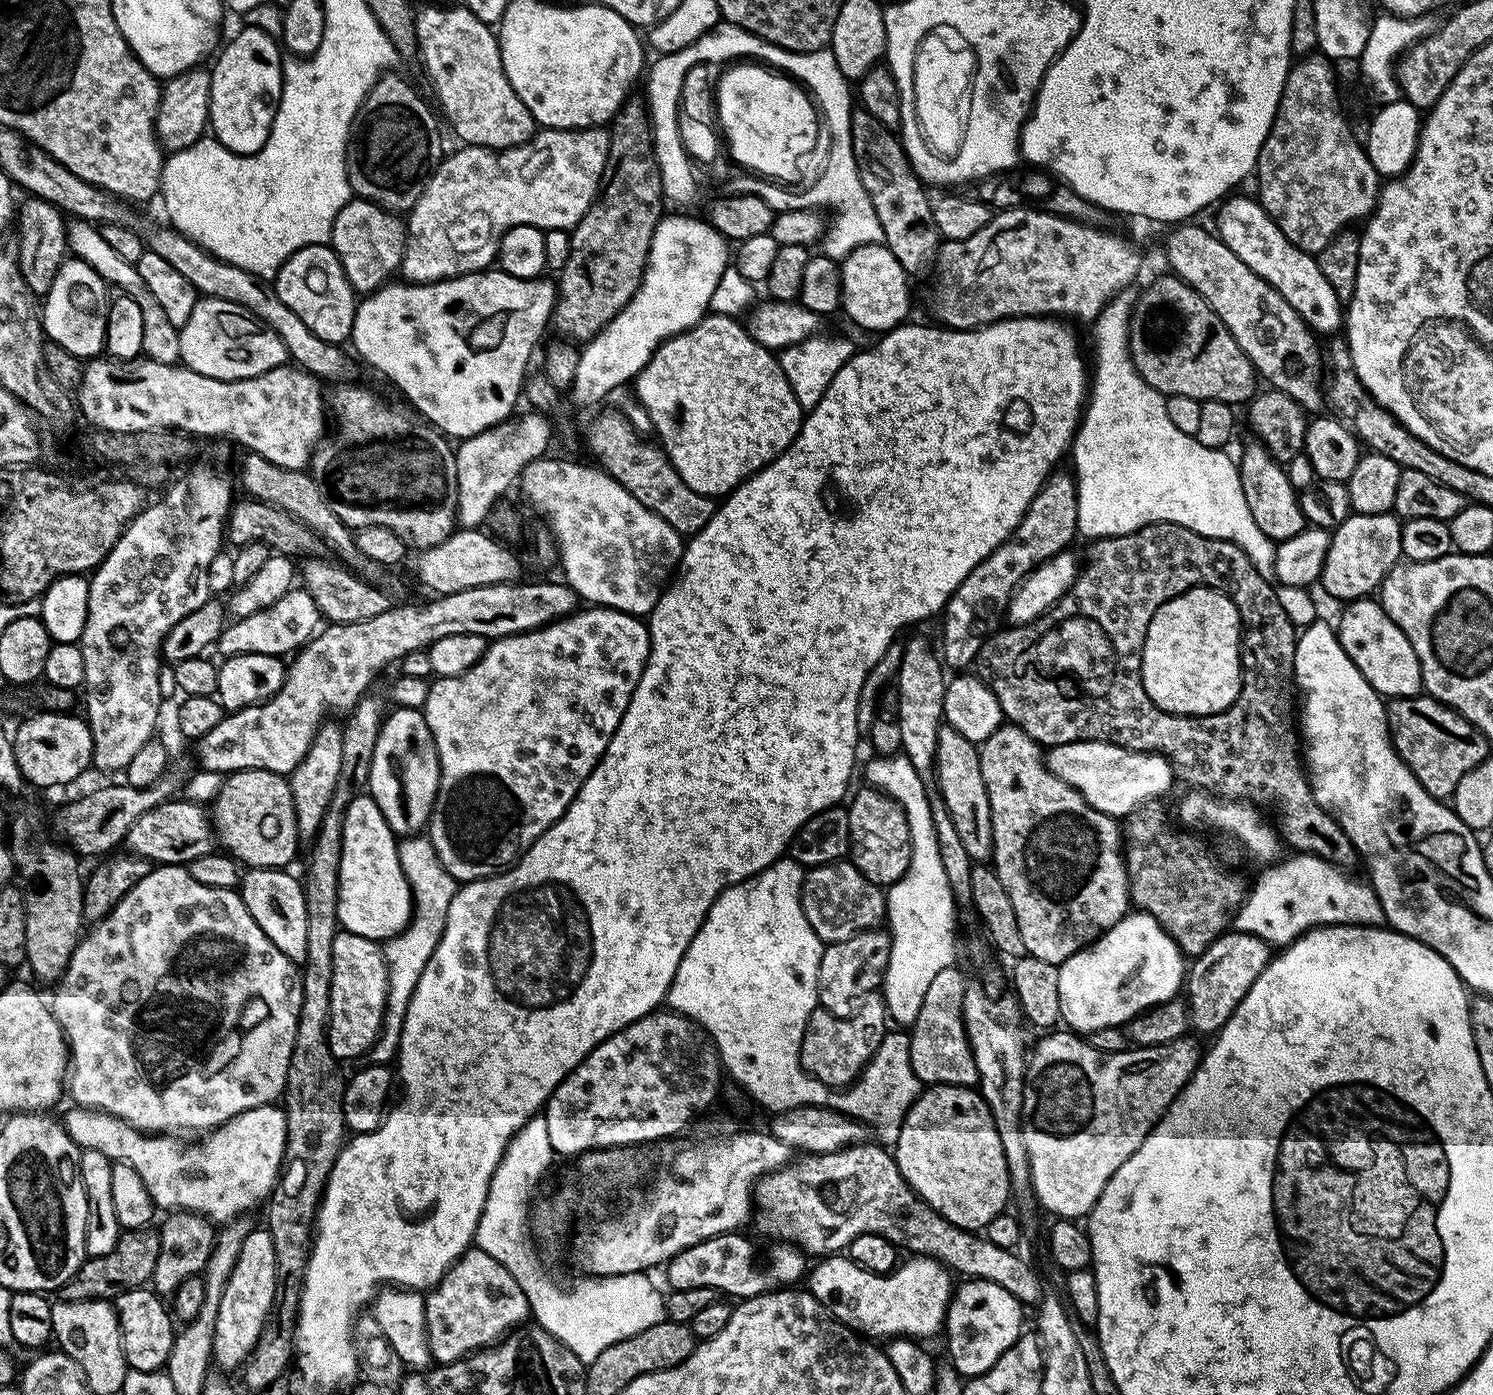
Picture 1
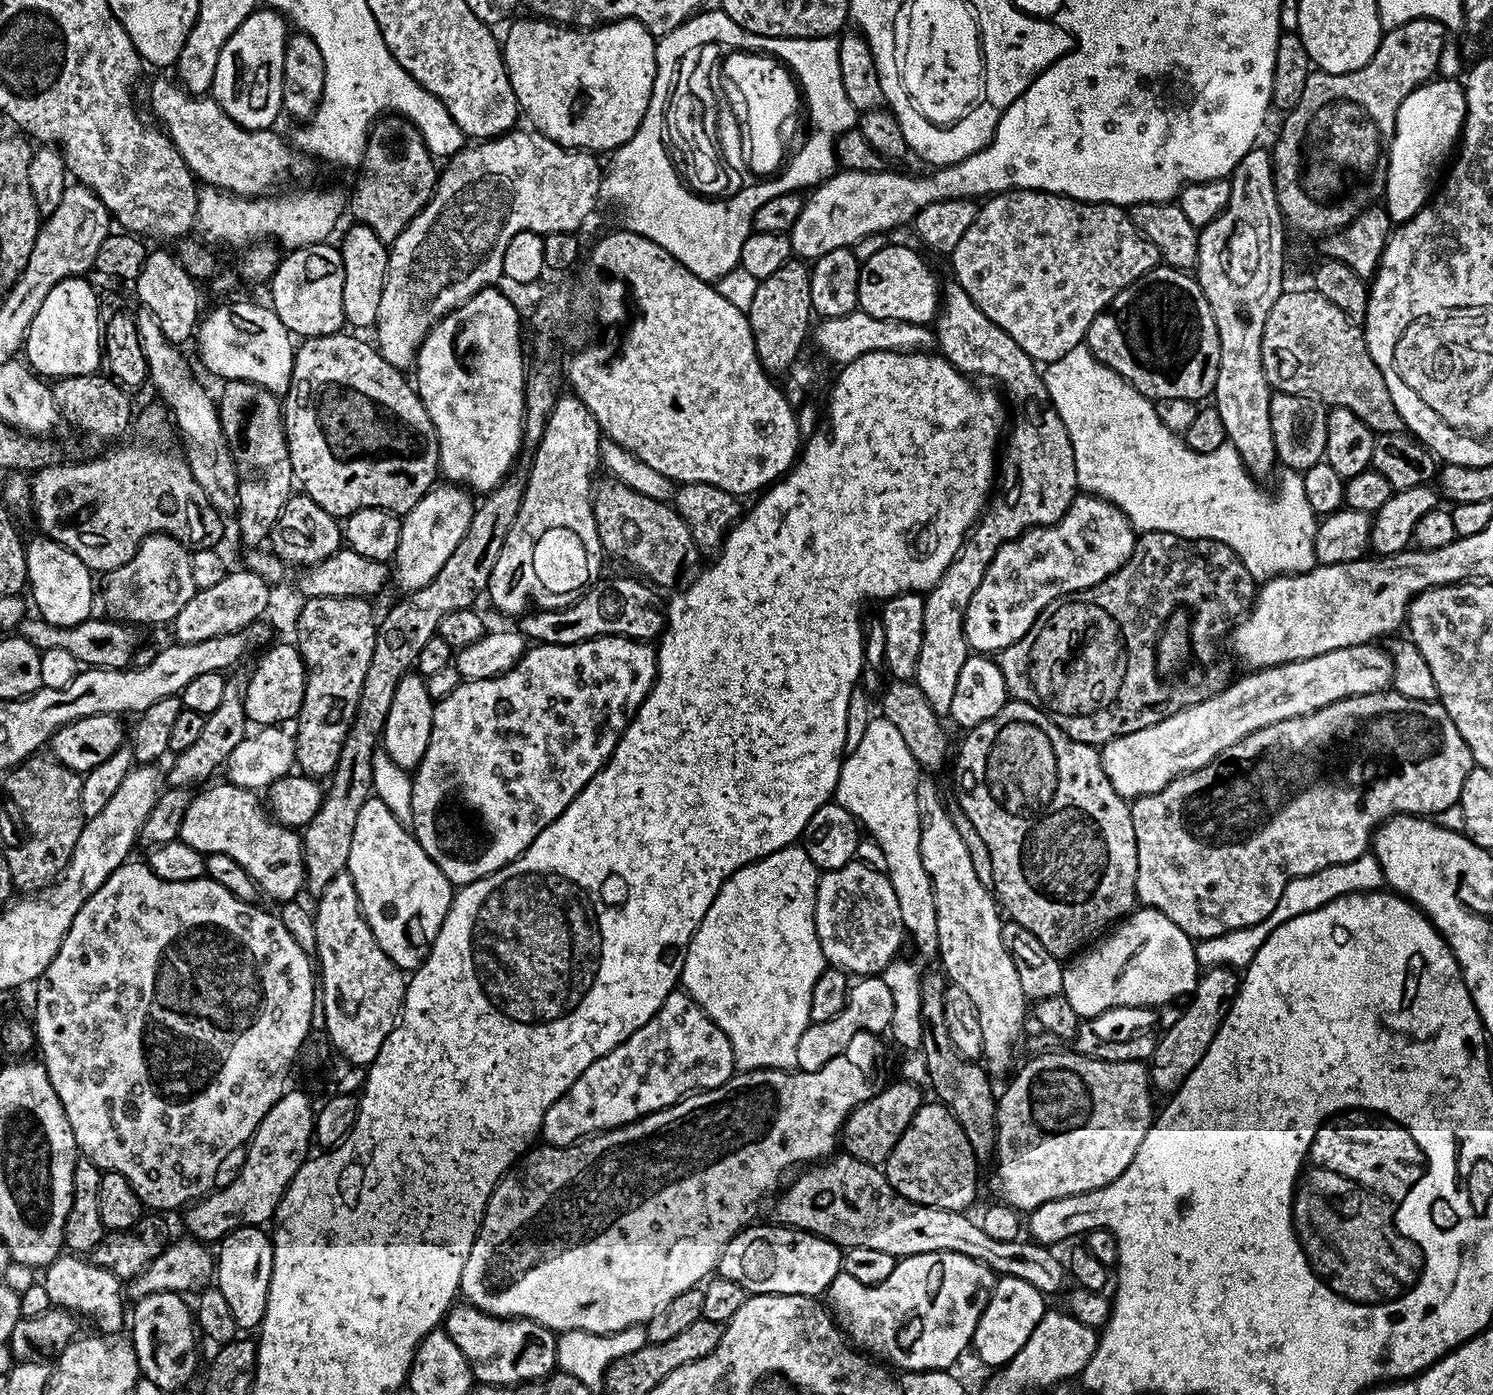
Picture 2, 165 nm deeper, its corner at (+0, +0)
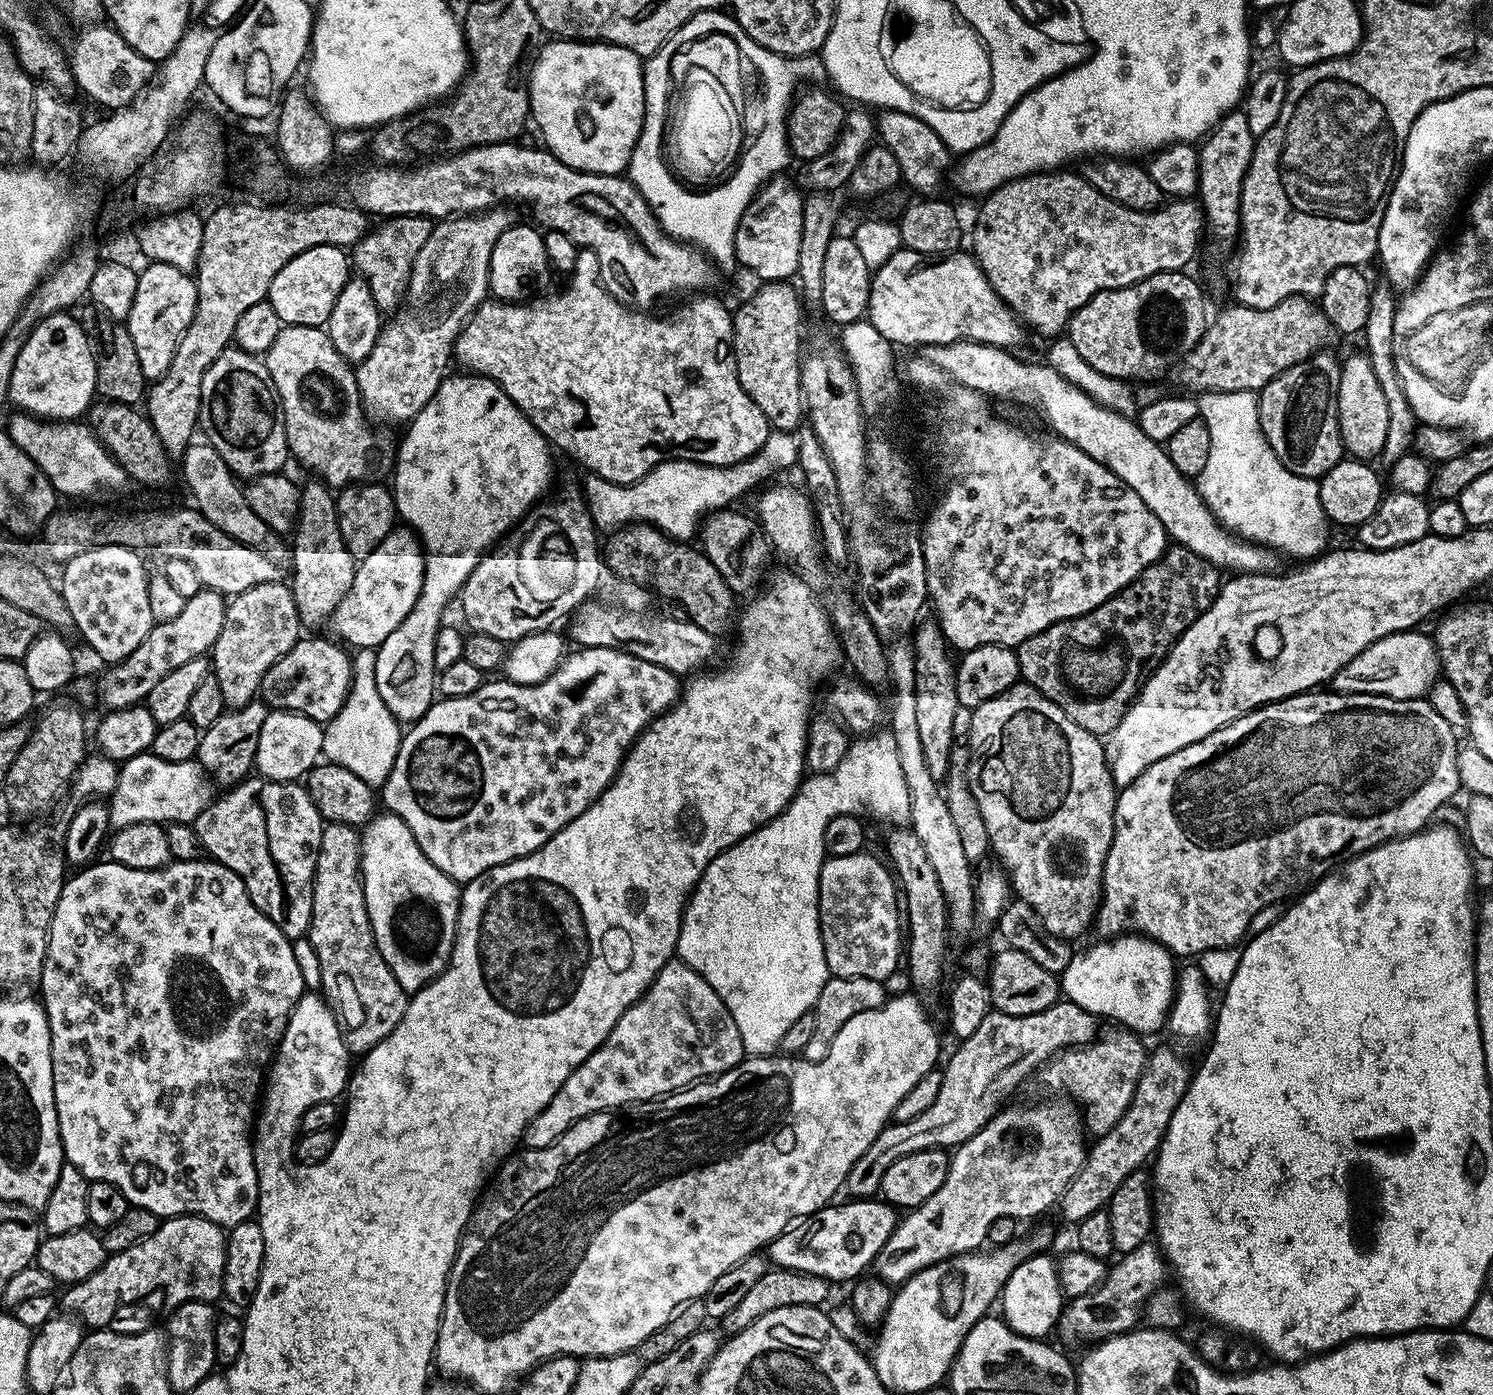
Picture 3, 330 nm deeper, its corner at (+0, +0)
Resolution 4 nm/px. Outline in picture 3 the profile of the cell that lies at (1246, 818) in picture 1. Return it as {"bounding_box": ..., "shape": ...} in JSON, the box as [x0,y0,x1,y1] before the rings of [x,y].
{"bounding_box":[1094,690,1461,958],"shape":[[[1313,690],[1299,692],[1296,696],[1288,696],[1284,700],[1275,700],[1272,704],[1255,708],[1242,718],[1214,730],[1214,734],[1170,754],[1164,760],[1154,762],[1134,783],[1119,789],[1116,797],[1114,836],[1104,863],[1094,932],[1096,928],[1097,937],[1100,938],[1129,934],[1147,936],[1149,940],[1157,940],[1176,958],[1196,958],[1208,948],[1231,948],[1239,945],[1245,939],[1250,922],[1259,912],[1266,910],[1266,906],[1280,904],[1311,888],[1325,875],[1324,863],[1327,860],[1332,860],[1335,856],[1365,852],[1368,848],[1385,844],[1387,840],[1411,836],[1412,833],[1421,831],[1431,821],[1428,819],[1455,792],[1461,791],[1456,762],[1456,736],[1457,733],[1446,722],[1446,718],[1442,718],[1442,714],[1438,714],[1438,710],[1434,710],[1431,702],[1424,698],[1395,700],[1389,696]]]}

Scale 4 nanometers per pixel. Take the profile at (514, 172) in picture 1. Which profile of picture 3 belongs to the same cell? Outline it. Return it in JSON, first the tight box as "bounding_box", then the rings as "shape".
{"bounding_box":[354,206,514,425],"shape":[[[497,206],[475,214],[445,218],[433,227],[430,238],[426,238],[426,246],[418,250],[418,258],[408,279],[406,299],[391,313],[389,320],[392,321],[389,324],[387,321],[381,327],[378,342],[374,342],[374,350],[370,350],[367,358],[354,368],[360,403],[363,404],[369,421],[389,420],[392,424],[403,425],[417,416],[426,402],[430,402],[430,398],[434,398],[438,386],[449,371],[448,360],[450,364],[457,334],[464,329],[477,306],[489,299],[488,275],[494,242],[498,242],[500,235],[512,227],[513,223],[514,217],[504,206]]]}

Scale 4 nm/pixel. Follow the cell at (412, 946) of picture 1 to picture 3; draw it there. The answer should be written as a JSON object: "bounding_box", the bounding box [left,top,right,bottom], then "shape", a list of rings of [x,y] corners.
{"bounding_box":[321,648,402,788],"shape":[[[359,648],[353,653],[352,686],[344,700],[343,708],[334,719],[323,727],[323,750],[321,755],[331,764],[342,766],[358,775],[373,788],[383,787],[394,758],[400,749],[402,728],[378,692],[374,666],[377,665],[375,648]]]}

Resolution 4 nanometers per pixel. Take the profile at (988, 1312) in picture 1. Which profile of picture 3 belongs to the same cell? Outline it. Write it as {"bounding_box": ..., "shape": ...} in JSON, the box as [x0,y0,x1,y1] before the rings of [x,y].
{"bounding_box":[1002,1254,1066,1338],"shape":[[[1037,1254],[1029,1260],[1023,1260],[1005,1282],[1002,1291],[1002,1302],[1004,1300],[1002,1319],[1018,1334],[1044,1338],[1051,1328],[1053,1331],[1059,1325],[1060,1313],[1066,1307],[1066,1297],[1064,1291],[1060,1289],[1056,1265],[1057,1261],[1051,1260],[1048,1254]]]}

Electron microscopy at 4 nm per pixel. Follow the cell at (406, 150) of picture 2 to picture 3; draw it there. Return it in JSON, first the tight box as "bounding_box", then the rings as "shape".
{"bounding_box":[350,216,434,314],"shape":[[[390,216],[369,227],[368,233],[350,248],[350,264],[374,294],[374,302],[382,314],[391,314],[400,307],[408,291],[408,279],[418,250],[426,246],[434,224],[427,216]]]}

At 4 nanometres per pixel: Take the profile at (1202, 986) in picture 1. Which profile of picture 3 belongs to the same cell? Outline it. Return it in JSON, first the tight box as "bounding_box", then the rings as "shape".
{"bounding_box":[1058,1048,1193,1226],"shape":[[[1160,1048],[1153,1056],[1151,1053],[1147,1057],[1134,1098],[1130,1106],[1126,1106],[1126,1114],[1122,1114],[1116,1125],[1095,1141],[1093,1148],[1091,1145],[1087,1149],[1080,1172],[1060,1195],[1058,1209],[1069,1220],[1069,1225],[1075,1226],[1082,1218],[1090,1218],[1090,1214],[1107,1209],[1110,1198],[1114,1198],[1114,1190],[1118,1190],[1130,1174],[1141,1171],[1144,1163],[1147,1160],[1149,1163],[1160,1151],[1170,1118],[1174,1118],[1174,1110],[1178,1102],[1182,1102],[1193,1075],[1193,1069],[1188,1069],[1186,1061],[1179,1060],[1172,1048]]]}

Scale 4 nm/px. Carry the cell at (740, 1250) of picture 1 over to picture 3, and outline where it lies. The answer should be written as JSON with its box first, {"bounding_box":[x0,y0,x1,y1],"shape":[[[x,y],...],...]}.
{"bounding_box":[766,1198,898,1282],"shape":[[[852,1198],[847,1202],[849,1204],[829,1203],[785,1228],[766,1245],[769,1261],[777,1268],[817,1275],[829,1282],[852,1282],[863,1277],[896,1229],[898,1212],[880,1198]]]}

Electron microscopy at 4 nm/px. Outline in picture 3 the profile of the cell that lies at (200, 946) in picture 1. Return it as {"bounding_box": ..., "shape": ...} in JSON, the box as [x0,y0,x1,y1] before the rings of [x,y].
{"bounding_box":[38,858,306,1230],"shape":[[[197,858],[195,860],[172,860],[165,864],[163,868],[155,868],[154,870],[134,870],[130,866],[122,866],[121,864],[100,863],[93,862],[81,867],[79,870],[73,871],[76,872],[73,876],[71,873],[65,879],[62,894],[58,898],[58,906],[54,910],[52,921],[48,927],[48,949],[44,959],[44,968],[40,971],[38,981],[38,987],[40,987],[41,992],[39,995],[42,997],[44,1013],[48,1015],[50,1034],[52,1035],[54,1102],[58,1110],[58,1130],[64,1147],[64,1159],[67,1163],[73,1164],[78,1170],[82,1170],[82,1174],[88,1181],[101,1180],[118,1186],[118,1190],[122,1190],[122,1194],[126,1194],[128,1203],[133,1208],[145,1208],[161,1218],[201,1216],[210,1222],[219,1224],[225,1230],[231,1230],[231,1228],[238,1226],[244,1220],[253,1219],[260,1202],[262,1180],[258,1175],[257,1161],[252,1154],[252,1137],[250,1133],[254,1128],[254,1117],[258,1112],[258,1101],[262,1096],[262,1085],[266,1079],[266,1069],[271,1065],[272,1058],[276,1055],[276,1046],[284,1036],[284,1031],[288,1025],[288,1015],[292,1013],[294,1006],[306,991],[304,972],[300,969],[300,960],[296,957],[295,950],[292,949],[295,948],[293,941],[288,940],[286,934],[282,934],[282,930],[278,930],[278,926],[274,922],[270,922],[270,918],[266,918],[266,914],[262,914],[262,910],[258,910],[258,906],[254,906],[254,902],[244,885],[244,879],[238,874],[234,874],[234,870],[230,870],[224,864],[217,864],[211,858]]]}

